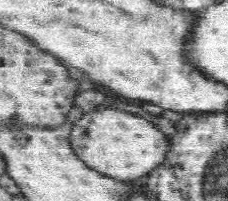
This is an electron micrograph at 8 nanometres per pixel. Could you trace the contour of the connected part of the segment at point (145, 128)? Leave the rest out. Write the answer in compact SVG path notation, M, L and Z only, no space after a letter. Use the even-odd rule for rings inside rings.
M111 107L85 112L74 123L69 140L82 161L108 177L124 181L148 175L167 160L171 151L171 139L150 119Z

